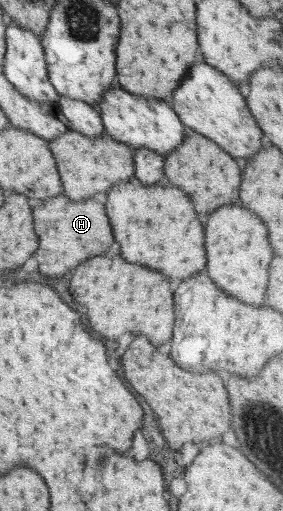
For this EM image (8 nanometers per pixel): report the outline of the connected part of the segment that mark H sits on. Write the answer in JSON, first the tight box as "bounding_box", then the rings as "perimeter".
{"bounding_box":[32,194,114,278],"perimeter":[[[59,194],[48,200],[40,200],[32,203],[34,208],[34,228],[38,234],[40,248],[36,251],[39,272],[42,276],[50,278],[62,278],[70,270],[74,270],[80,262],[100,256],[108,250],[108,246],[114,242],[114,236],[110,232],[108,216],[105,206],[93,198],[85,198],[76,201]]]}

